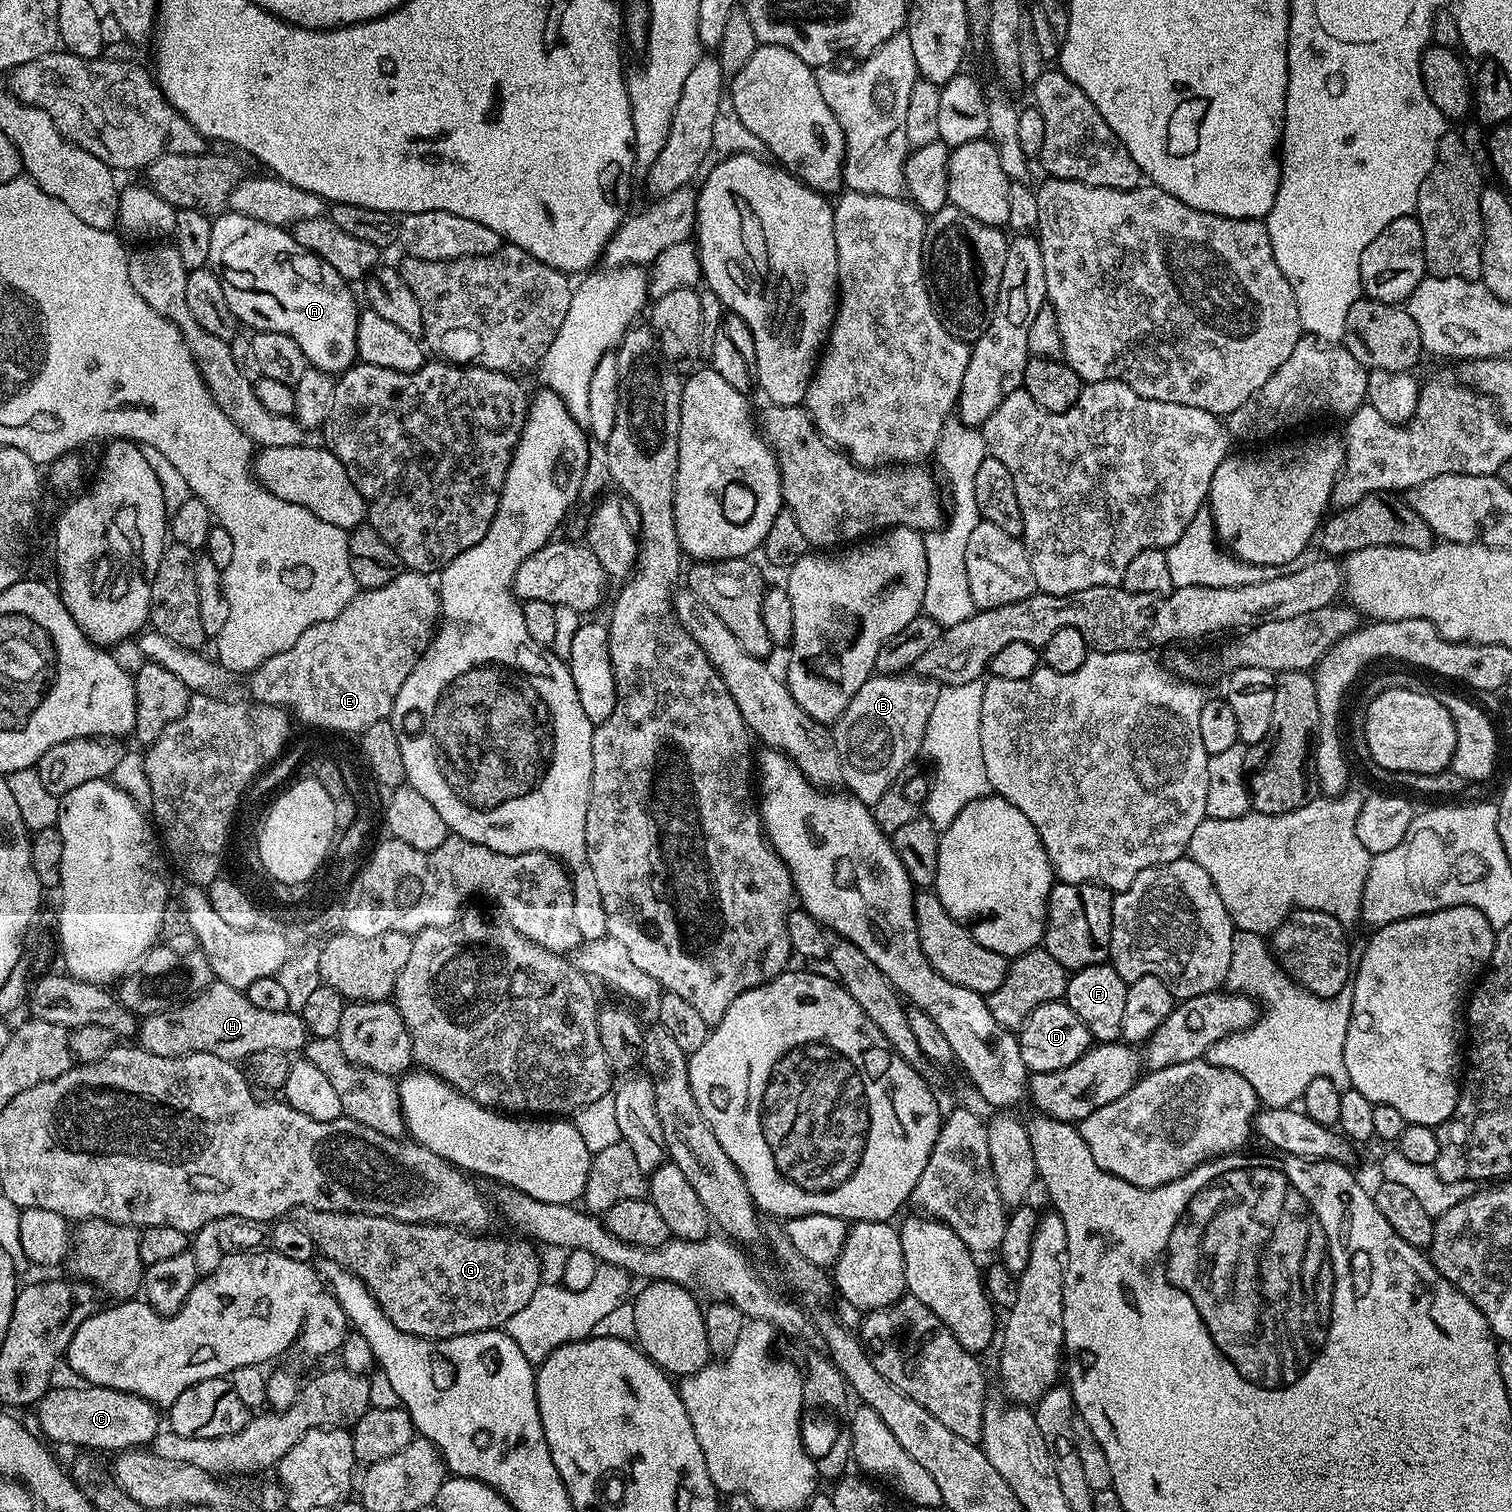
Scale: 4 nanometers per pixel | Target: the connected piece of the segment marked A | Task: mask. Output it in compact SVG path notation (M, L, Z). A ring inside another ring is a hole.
M228 210L212 220L210 230L210 258L208 264L218 273L226 302L234 310L237 321L248 330L256 332L277 332L286 334L302 346L309 365L324 372L339 374L357 363L356 339L361 309L356 308L353 285L334 270L322 258L310 250L298 246L291 231L275 228L266 222L258 222L249 216Z

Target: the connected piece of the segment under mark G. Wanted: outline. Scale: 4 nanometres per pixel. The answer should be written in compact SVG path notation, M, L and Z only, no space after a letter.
M306 1206L294 1209L290 1218L310 1234L310 1242L314 1242L321 1257L336 1260L368 1287L384 1316L390 1318L398 1330L427 1340L503 1329L542 1283L540 1260L531 1248L533 1245L524 1238L499 1240L493 1234L473 1234L445 1224L407 1224L374 1214L331 1212Z

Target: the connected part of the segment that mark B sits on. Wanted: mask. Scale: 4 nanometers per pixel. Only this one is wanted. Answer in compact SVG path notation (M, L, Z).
M873 674L867 682L854 694L850 706L840 715L834 724L834 735L838 754L840 755L840 769L844 775L843 783L848 784L847 791L857 800L869 806L878 802L897 783L896 780L908 768L908 763L917 755L921 755L926 734L926 722L930 722L930 710L934 710L934 702L938 702L941 685L934 680L915 674L897 674L882 676Z

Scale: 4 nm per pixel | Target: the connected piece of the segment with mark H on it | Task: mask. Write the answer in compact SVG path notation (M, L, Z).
M219 982L209 984L207 990L167 1012L143 1017L138 1024L139 1047L159 1056L185 1056L201 1052L214 1054L223 1060L244 1062L262 1050L299 1053L309 1039L308 1027L299 1011L258 1010L258 1006L254 1006L241 989Z

